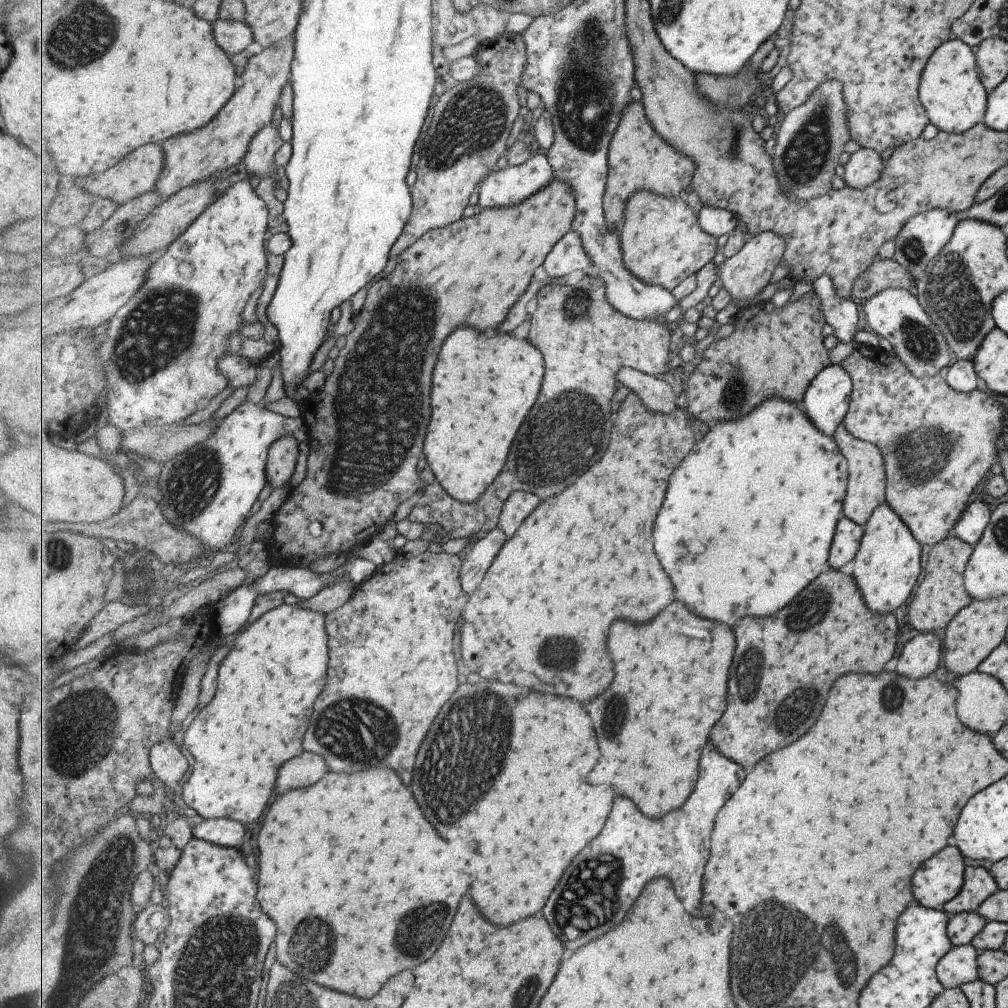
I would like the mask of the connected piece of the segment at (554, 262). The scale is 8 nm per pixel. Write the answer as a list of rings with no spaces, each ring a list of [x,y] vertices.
[[[573,230],[557,242],[545,260],[545,270],[551,278],[563,278],[579,270],[586,276],[593,272],[593,265],[585,250],[581,234]]]

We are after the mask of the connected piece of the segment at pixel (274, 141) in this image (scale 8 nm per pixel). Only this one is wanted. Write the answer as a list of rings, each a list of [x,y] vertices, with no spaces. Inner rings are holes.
[[[265,126],[257,132],[257,136],[251,140],[249,150],[243,158],[247,171],[253,176],[264,179],[276,178],[275,154],[283,146],[283,138],[279,134],[279,126]]]

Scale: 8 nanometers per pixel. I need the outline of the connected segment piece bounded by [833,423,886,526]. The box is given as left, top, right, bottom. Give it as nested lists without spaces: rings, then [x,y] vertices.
[[[845,423],[839,424],[834,432],[834,440],[838,443],[839,452],[846,460],[849,482],[847,483],[846,500],[843,503],[843,516],[847,520],[854,521],[855,524],[863,525],[873,509],[885,498],[886,478],[884,475],[883,456],[879,448],[875,448],[871,443],[859,440],[851,436],[845,429]]]

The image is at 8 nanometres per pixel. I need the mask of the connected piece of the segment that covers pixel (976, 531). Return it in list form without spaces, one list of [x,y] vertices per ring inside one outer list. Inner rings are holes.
[[[976,496],[971,503],[967,504],[955,522],[953,534],[961,542],[974,545],[983,534],[984,526],[987,526],[987,522],[989,522],[989,514],[991,514],[989,505]]]

